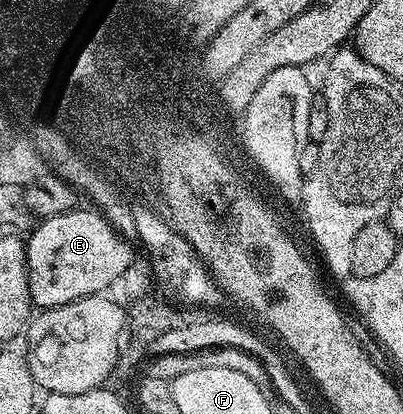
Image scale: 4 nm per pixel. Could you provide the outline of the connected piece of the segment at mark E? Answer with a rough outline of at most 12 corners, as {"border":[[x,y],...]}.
{"border":[[94,208],[44,217],[26,238],[32,306],[107,291],[129,241]]}

